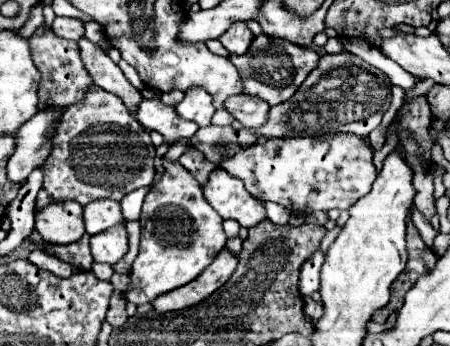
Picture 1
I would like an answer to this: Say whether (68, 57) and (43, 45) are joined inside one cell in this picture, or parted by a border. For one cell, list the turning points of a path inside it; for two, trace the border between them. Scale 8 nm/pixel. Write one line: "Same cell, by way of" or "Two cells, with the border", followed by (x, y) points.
Same cell, by way of (55, 52)

